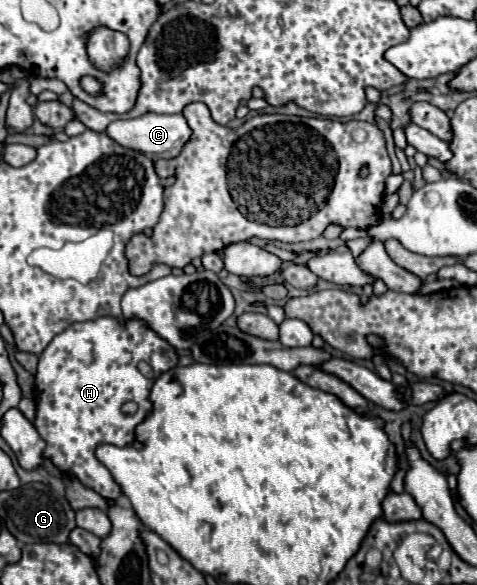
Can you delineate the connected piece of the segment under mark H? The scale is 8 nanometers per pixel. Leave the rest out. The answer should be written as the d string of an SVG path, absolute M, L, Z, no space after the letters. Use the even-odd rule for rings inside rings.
M113 317L73 323L59 333L39 357L35 374L35 427L47 443L43 457L51 459L61 471L73 473L83 485L105 499L117 499L121 489L111 473L97 461L95 447L101 443L119 447L133 443L135 447L141 447L135 441L135 427L151 411L149 391L153 381L141 375L137 367L139 361L149 363L153 373L159 375L177 365L177 353L165 339L145 327L143 321L131 319L123 325ZM127 401L139 405L133 415L121 411Z

